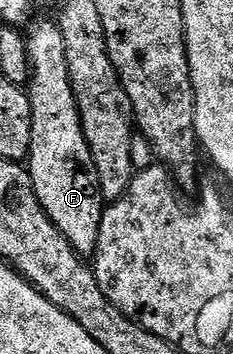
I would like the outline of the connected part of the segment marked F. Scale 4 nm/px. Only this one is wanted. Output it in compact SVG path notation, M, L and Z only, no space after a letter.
M32 19L25 28L30 68L27 93L33 118L30 150L25 157L25 167L31 175L32 188L45 214L79 257L91 258L95 255L97 238L101 234L101 218L105 207L103 191L69 78L65 38L54 19L39 19Z

